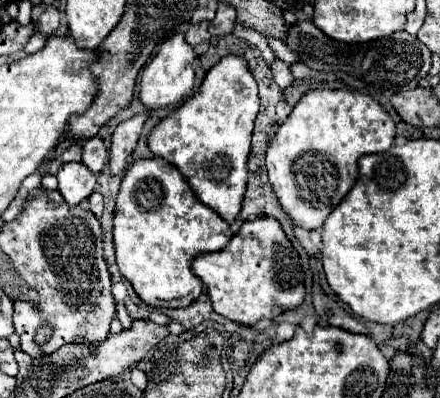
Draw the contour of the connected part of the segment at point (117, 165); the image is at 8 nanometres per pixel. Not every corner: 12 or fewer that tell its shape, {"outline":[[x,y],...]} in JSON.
{"outline":[[147,113],[117,125],[111,137],[109,169],[127,167]]}

